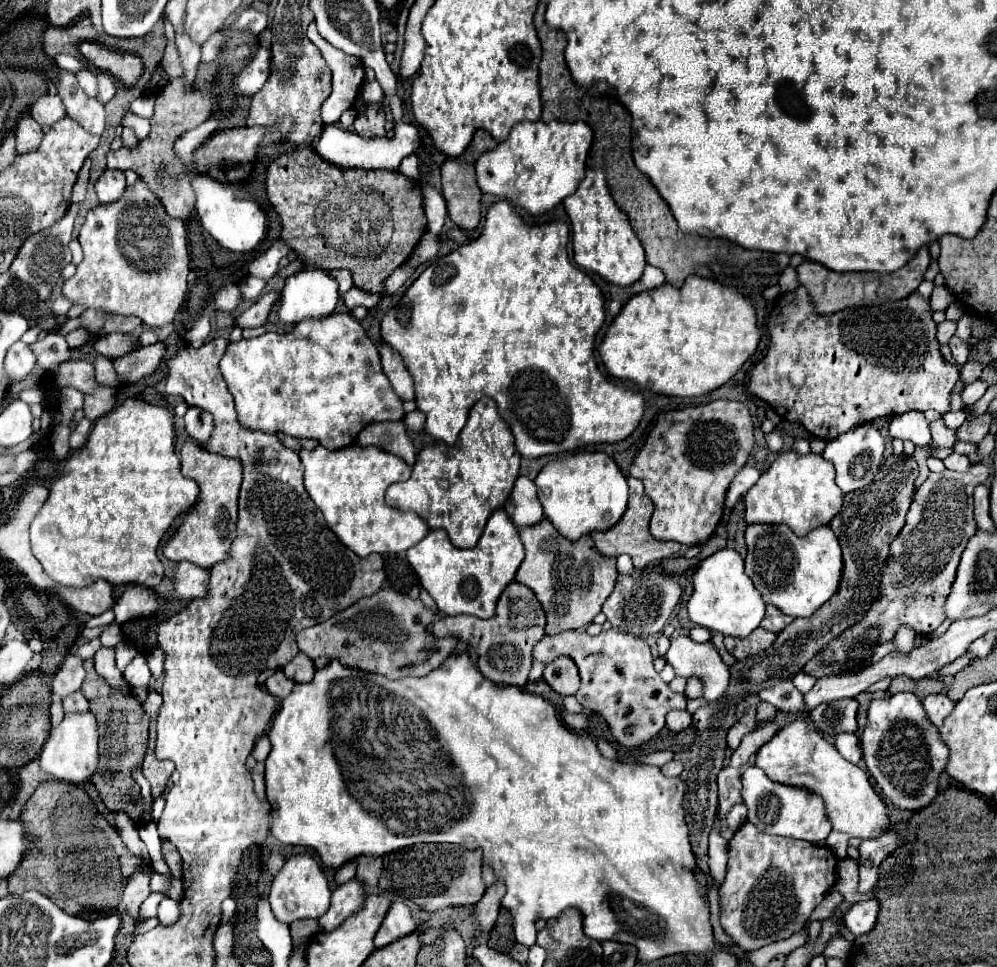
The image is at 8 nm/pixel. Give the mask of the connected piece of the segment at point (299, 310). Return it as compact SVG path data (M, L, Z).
M308 267L286 279L278 315L284 323L300 323L308 317L328 317L338 299L338 281L330 271Z

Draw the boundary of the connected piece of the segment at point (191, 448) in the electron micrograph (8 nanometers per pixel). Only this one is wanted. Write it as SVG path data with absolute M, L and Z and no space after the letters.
M188 441L182 447L182 475L194 479L200 485L200 501L198 505L184 517L182 527L174 533L174 537L164 547L164 557L180 563L188 561L198 567L210 569L214 563L228 559L230 545L236 535L236 519L238 519L238 491L242 483L242 463L238 459L228 459L216 453L202 449L200 445Z

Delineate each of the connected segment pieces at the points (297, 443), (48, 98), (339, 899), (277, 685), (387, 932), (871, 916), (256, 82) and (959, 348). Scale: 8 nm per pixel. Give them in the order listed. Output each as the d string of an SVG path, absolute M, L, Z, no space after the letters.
M278 433L278 439L288 447L288 449L294 449L294 451L300 451L300 449L314 449L318 443L314 439L300 439L300 437L290 437L286 433Z
M44 95L36 101L36 105L32 107L30 115L42 125L42 127L52 127L58 119L66 117L66 107L62 103L62 99L58 95Z
M352 879L346 885L340 885L336 891L332 891L330 909L326 911L326 915L318 919L320 931L336 929L346 917L350 917L352 913L364 907L364 899L366 899L364 883L360 883L358 879Z
M276 671L268 681L266 681L266 689L276 695L278 699L284 699L286 695L290 695L290 691L294 689L294 681L288 679L282 671Z
M394 901L386 919L384 919L384 923L382 923L382 927L378 929L378 933L374 937L374 945L376 945L376 949L386 947L386 945L394 943L396 939L402 939L404 935L414 933L416 929L418 927L412 919L410 909L402 901Z
M864 901L852 905L852 909L844 915L844 925L858 937L872 931L872 927L876 925L876 917L878 917L878 903Z
M259 45L250 65L246 65L236 77L236 89L244 97L254 97L254 93L262 89L262 85L266 83L269 75L270 57L268 57L268 49Z
M952 337L948 345L952 349L952 357L956 359L956 363L958 365L964 365L966 363L966 347L964 347L964 343L960 343L956 337Z

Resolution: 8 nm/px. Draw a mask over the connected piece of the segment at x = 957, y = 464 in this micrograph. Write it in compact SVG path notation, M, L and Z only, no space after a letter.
M956 451L950 457L944 459L944 465L946 465L946 469L952 469L952 471L966 471L966 469L970 469L968 457L966 455L960 455Z

